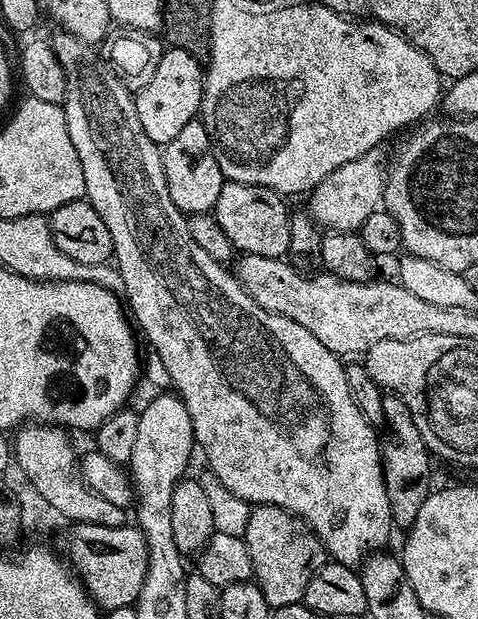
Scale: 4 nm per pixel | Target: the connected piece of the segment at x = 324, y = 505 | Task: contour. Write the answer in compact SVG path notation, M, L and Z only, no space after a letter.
M60 30L54 31L54 33L54 36L51 36L53 53L59 62L59 66L63 70L63 78L65 79L65 98L63 107L65 110L65 121L67 122L67 134L71 134L71 143L75 146L75 154L79 154L79 166L83 166L83 182L85 183L84 199L88 200L91 206L95 206L99 218L103 218L103 222L107 225L108 232L111 233L115 267L117 273L121 276L121 288L123 289L123 296L125 292L126 297L124 296L124 299L127 301L128 311L131 313L132 319L135 321L140 335L142 337L145 335L146 338L149 339L149 344L153 347L153 352L157 355L158 362L165 367L165 372L169 375L170 382L173 383L173 385L171 385L172 391L180 396L181 401L187 406L187 414L191 414L193 438L196 447L199 449L200 455L202 452L202 454L205 455L206 462L209 463L206 464L208 471L213 472L215 478L219 478L219 482L223 482L223 486L227 486L227 490L231 490L231 494L243 498L249 505L274 504L283 510L292 512L293 515L298 516L298 518L305 521L305 523L309 525L309 529L311 529L311 531L313 531L313 533L321 540L321 545L324 546L326 553L328 553L336 563L348 564L350 566L360 565L362 561L365 560L366 557L372 555L373 552L380 552L386 547L387 544L385 543L388 542L389 535L391 535L392 532L395 532L395 527L391 516L391 505L387 496L387 486L385 485L384 466L382 464L383 444L382 441L377 441L378 429L367 422L367 418L362 414L361 407L357 404L356 398L353 397L351 386L347 386L347 374L345 373L345 364L343 363L342 357L338 356L336 352L327 350L327 346L323 346L323 342L319 342L319 338L315 338L315 334L311 334L311 330L303 330L303 326L299 326L299 322L291 322L291 318L283 318L279 314L263 310L263 306L256 304L251 298L251 294L247 294L247 290L243 290L243 286L237 280L236 275L234 275L226 265L221 264L215 258L211 258L211 254L207 254L207 250L203 250L203 246L199 246L199 242L195 242L195 238L191 238L191 230L189 229L189 221L186 213L181 212L179 206L175 206L175 202L171 202L171 194L167 194L167 178L163 174L161 148L155 142L151 142L151 138L147 138L147 134L143 134L143 126L139 126L139 114L137 113L137 101L134 93L126 88L125 81L117 75L116 71L114 71L104 59L101 61L100 58L97 57L98 49L94 47L94 45L84 44L79 38L75 38L71 34L67 34Z

